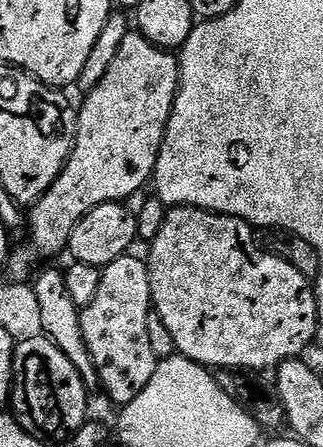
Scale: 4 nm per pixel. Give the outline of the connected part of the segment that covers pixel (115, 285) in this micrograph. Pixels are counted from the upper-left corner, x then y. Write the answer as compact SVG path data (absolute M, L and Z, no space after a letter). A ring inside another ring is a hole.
M136 254L114 258L114 262L106 265L100 273L94 302L80 309L86 350L90 350L92 364L98 370L103 395L108 395L116 406L134 402L134 398L146 390L146 382L154 378L158 361L148 333L148 321L153 310L148 261L141 257L139 260Z

